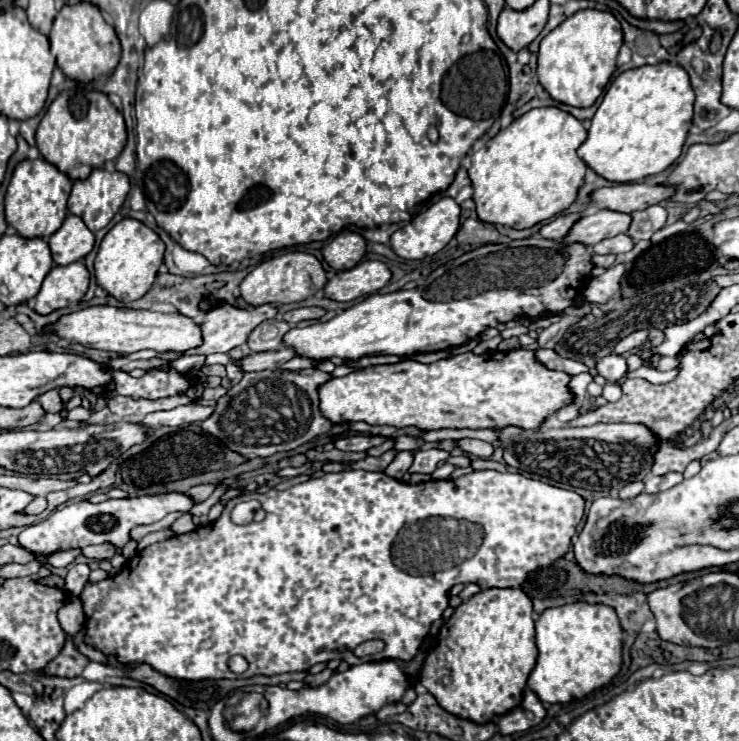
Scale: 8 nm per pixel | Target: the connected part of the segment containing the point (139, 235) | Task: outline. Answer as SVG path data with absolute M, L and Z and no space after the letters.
M120 220L102 240L94 262L94 276L98 286L114 296L118 302L140 300L154 284L158 268L164 260L164 242L160 236L138 220Z

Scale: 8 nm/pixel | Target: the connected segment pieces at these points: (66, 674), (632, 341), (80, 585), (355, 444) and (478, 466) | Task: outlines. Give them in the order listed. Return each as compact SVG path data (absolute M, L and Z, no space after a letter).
M66 644L62 648L62 652L52 660L48 662L48 666L42 670L44 674L48 676L60 676L60 678L74 678L74 676L80 676L84 666L88 664L88 658L82 656L74 644Z
M638 330L636 334L630 334L628 338L620 340L614 348L616 354L626 354L626 352L632 352L632 350L638 350L642 348L644 344L648 342L648 330Z
M76 564L70 568L68 576L66 576L66 586L64 586L64 592L68 596L80 596L80 592L84 590L86 582L88 582L88 576L90 576L90 568L88 564Z
M358 434L358 436L341 436L338 440L334 440L334 446L338 450L344 450L344 452L366 452L368 448L378 446L384 440L386 438L382 438L382 436L364 436L364 434Z
M472 458L472 468L474 470L498 470L498 472L506 472L504 464L498 464L494 460L482 460L482 458Z

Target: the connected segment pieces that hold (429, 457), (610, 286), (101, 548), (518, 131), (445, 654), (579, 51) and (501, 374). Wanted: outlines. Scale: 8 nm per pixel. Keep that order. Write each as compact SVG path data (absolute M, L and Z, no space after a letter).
M430 448L430 450L416 450L414 452L414 462L410 466L410 474L414 472L422 472L422 474L432 474L438 466L438 462L450 458L448 452L442 452L442 450L436 450L436 448Z
M614 264L602 276L590 278L586 282L586 286L584 286L584 298L590 304L606 304L620 290L622 276L624 276L624 266L622 264Z
M108 543L90 545L82 548L82 556L90 558L90 560L110 560L114 556L116 549L115 546Z
M534 108L526 112L522 118L514 120L504 132L488 140L482 150L472 154L472 166L468 168L468 176L474 188L478 218L494 226L502 224L514 230L524 230L568 210L570 204L576 200L588 170L588 166L576 154L578 146L584 140L586 140L586 130L582 122L560 108Z
M490 588L460 604L428 650L420 684L450 714L486 724L522 704L526 680L536 666L532 602L522 590Z
M580 10L566 18L540 42L538 82L556 100L576 108L592 106L604 92L616 70L616 56L622 46L620 22L610 12Z
M516 348L508 352L488 352L484 356L474 356L472 352L466 352L428 366L418 362L398 362L392 366L370 366L366 370L352 372L344 378L332 378L328 386L320 388L320 410L332 424L362 420L372 426L374 424L394 428L414 426L424 432L442 428L502 430L506 426L536 430L546 418L556 414L560 408L572 404L574 394L568 386L570 380L572 380L570 374L546 368L536 358L536 350Z

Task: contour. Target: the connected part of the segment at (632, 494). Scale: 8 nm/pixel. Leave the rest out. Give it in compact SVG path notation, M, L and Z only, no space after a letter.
M630 482L628 486L624 486L624 488L620 490L620 498L622 498L622 500L636 498L638 494L642 494L642 490L644 490L644 484L642 484L642 482Z

